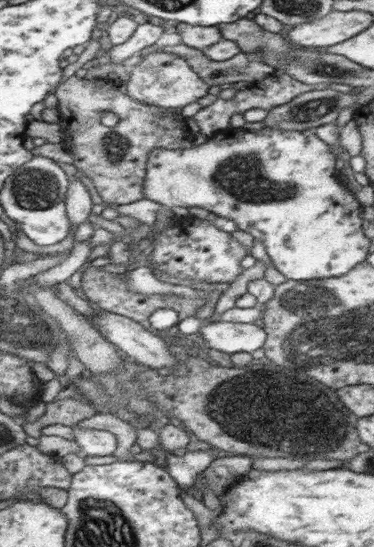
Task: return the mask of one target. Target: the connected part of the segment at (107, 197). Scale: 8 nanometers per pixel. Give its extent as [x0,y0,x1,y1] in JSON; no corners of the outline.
[54,75,191,206]

